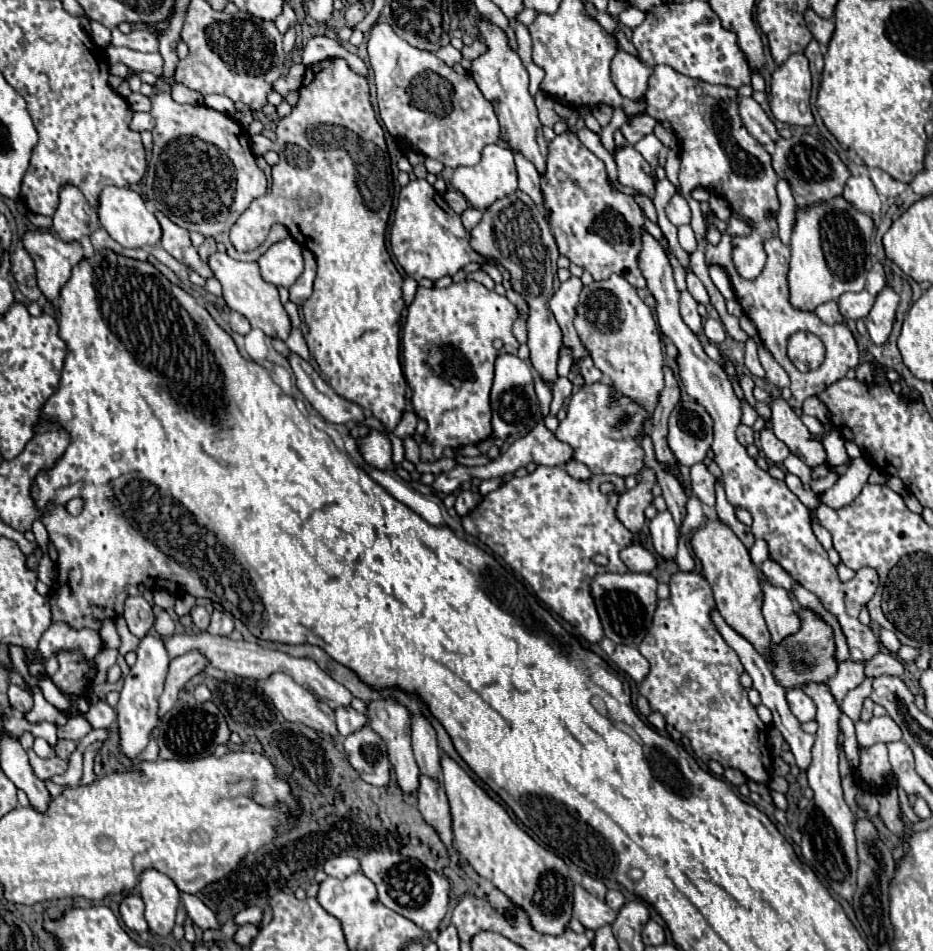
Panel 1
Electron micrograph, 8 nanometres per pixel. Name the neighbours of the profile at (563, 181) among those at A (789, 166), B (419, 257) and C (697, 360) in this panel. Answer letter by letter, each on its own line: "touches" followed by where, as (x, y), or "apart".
A: apart
B: apart
C: touches (637, 260)

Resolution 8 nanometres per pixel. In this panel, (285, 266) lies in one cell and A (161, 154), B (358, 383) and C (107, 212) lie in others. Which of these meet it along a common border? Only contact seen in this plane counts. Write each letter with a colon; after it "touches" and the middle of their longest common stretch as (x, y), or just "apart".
A: touches (270, 246)
B: touches (296, 241)
C: apart

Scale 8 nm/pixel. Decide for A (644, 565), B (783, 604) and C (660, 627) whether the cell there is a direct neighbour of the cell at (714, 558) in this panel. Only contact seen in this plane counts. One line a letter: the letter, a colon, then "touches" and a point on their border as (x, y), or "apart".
A: apart
B: touches (761, 609)
C: touches (710, 587)

